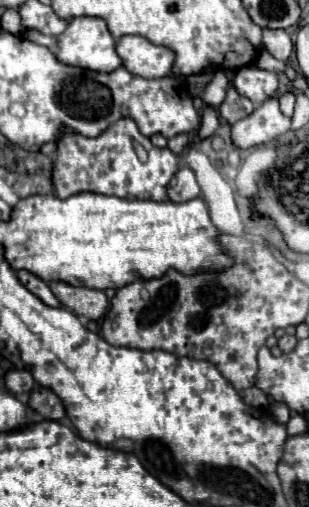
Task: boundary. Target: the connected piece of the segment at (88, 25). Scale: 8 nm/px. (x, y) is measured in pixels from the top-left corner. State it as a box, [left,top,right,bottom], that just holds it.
[24,16,122,72]

